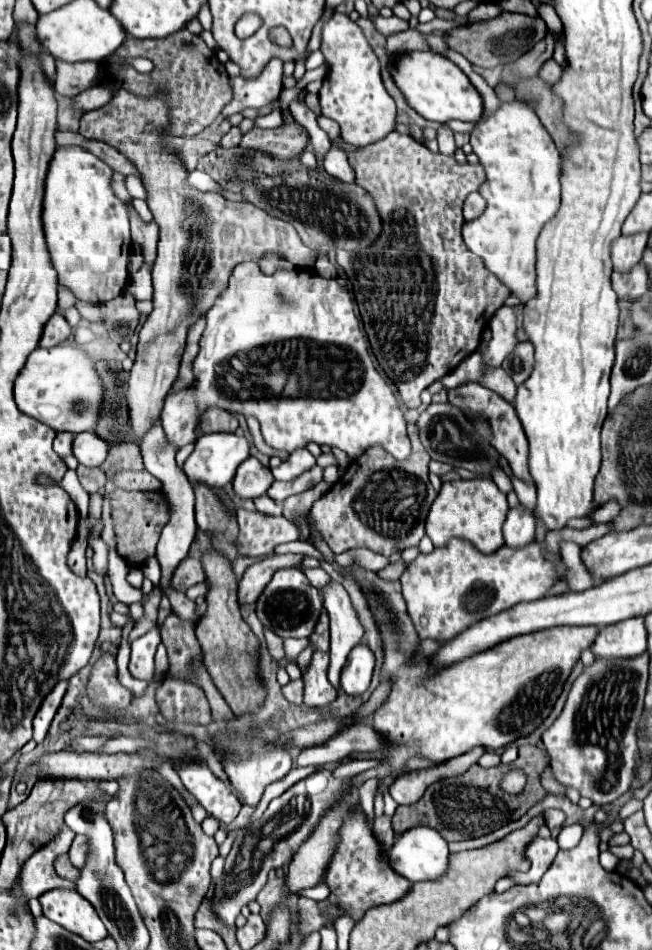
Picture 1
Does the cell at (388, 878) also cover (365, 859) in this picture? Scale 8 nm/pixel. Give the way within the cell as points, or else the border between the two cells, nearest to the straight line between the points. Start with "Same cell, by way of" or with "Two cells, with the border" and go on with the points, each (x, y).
Same cell, by way of (389, 876)

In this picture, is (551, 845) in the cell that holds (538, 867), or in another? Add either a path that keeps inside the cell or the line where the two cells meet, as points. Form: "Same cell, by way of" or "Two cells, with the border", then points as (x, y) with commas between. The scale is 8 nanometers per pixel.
Same cell, by way of (548, 857)

